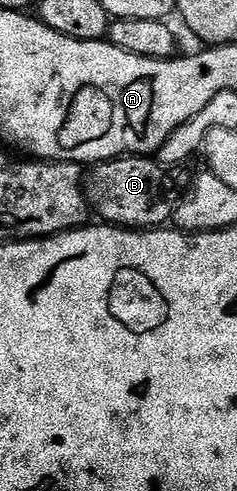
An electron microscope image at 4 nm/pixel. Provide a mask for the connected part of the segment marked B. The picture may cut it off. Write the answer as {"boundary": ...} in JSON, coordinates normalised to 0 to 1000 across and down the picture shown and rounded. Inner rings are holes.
{"boundary":[[[536,316],[481,328],[426,330],[354,360],[363,405],[435,452],[540,466],[658,466],[734,440],[738,411],[717,411],[705,346],[633,316]]]}

